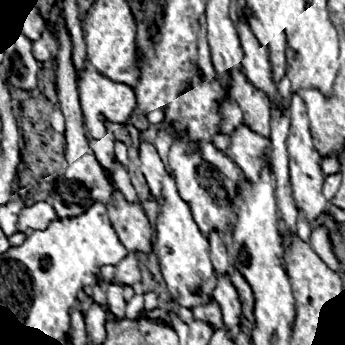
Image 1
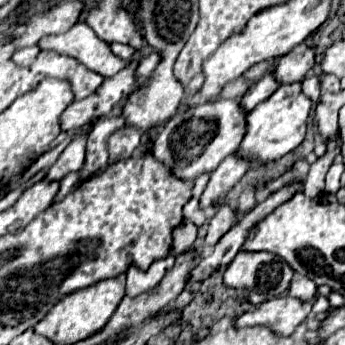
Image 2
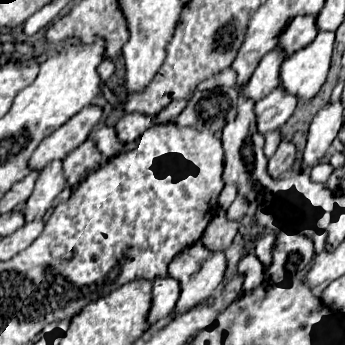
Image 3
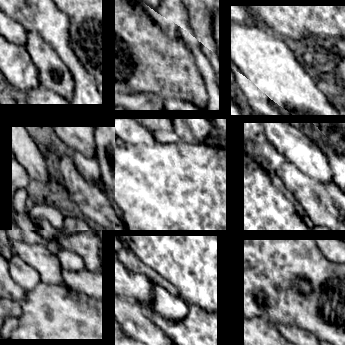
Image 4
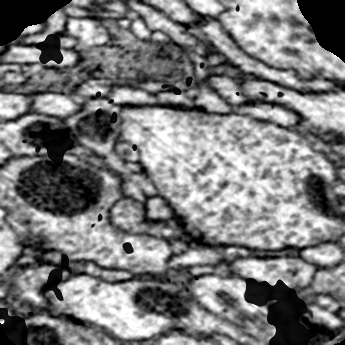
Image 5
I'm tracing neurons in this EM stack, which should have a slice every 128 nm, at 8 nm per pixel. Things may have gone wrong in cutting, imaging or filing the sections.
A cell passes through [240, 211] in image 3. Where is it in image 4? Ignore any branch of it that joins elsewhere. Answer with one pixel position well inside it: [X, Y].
[93, 204]

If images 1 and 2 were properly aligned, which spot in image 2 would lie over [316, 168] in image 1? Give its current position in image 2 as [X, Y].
[122, 64]

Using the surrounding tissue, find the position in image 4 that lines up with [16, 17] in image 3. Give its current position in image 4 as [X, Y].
[324, 17]

